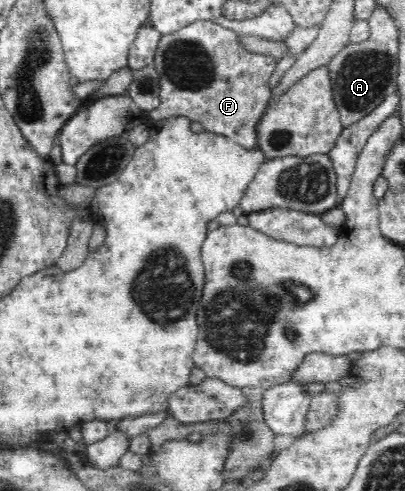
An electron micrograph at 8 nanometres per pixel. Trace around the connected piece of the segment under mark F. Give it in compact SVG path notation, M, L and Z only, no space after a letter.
M199 20L172 34L162 35L153 66L160 77L160 106L148 113L148 122L177 116L197 121L207 132L225 134L252 150L257 146L256 126L270 103L270 77L278 60L243 48L236 31Z

